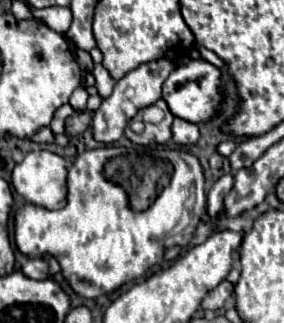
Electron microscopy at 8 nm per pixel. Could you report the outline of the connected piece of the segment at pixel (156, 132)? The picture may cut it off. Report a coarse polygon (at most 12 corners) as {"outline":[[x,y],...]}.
{"outline":[[163,99],[155,103],[165,111],[161,123],[145,123],[143,133],[127,127],[125,135],[139,145],[157,145],[171,139],[173,113]]}

